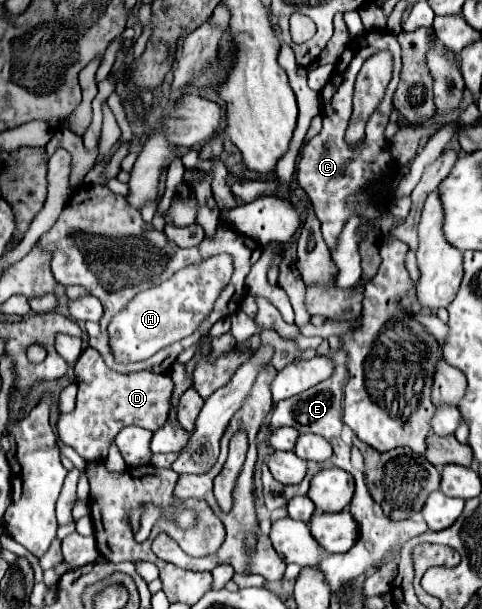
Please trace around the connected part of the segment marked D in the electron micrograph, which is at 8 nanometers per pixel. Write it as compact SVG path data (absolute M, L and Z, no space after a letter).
M88 347L82 351L80 359L74 365L74 375L78 383L76 409L72 413L62 413L58 417L58 439L64 445L70 445L84 461L104 463L108 457L110 443L122 427L138 425L150 431L164 427L170 411L170 397L174 383L168 375L156 375L152 371L136 373L118 373L112 371L102 355Z

